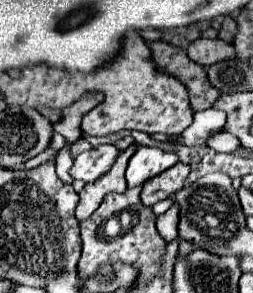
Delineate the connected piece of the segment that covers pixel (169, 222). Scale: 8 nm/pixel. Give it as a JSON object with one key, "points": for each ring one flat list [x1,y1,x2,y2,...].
{"points":[[171,206,165,214,157,218,157,230,167,242,171,242,177,236,177,224,179,224,179,206]]}

